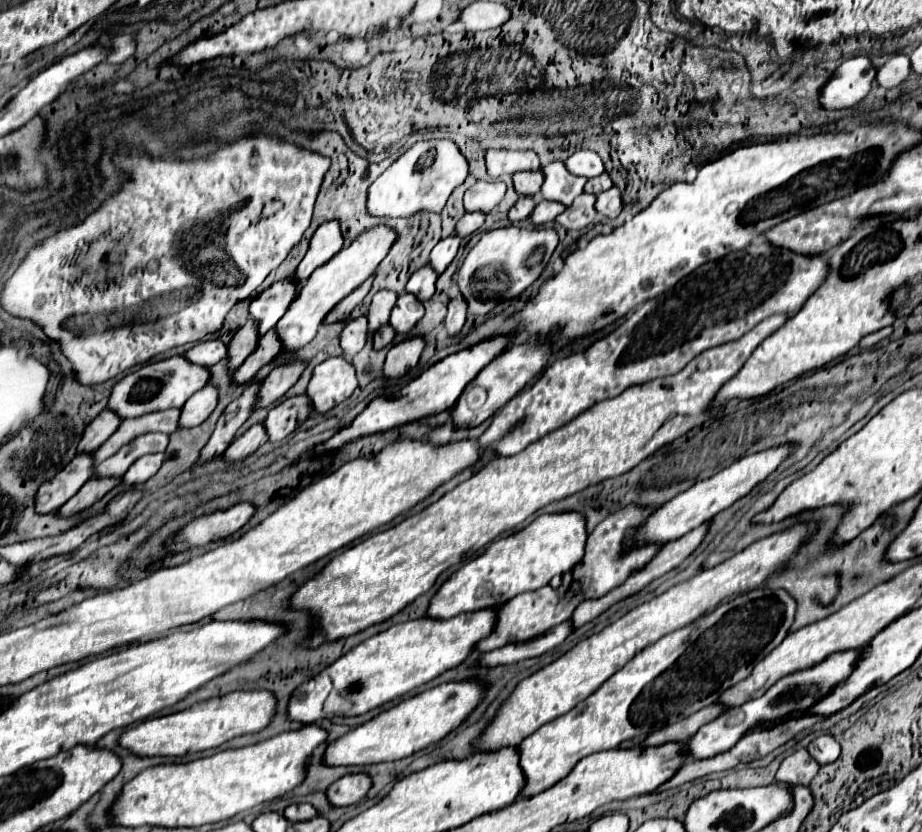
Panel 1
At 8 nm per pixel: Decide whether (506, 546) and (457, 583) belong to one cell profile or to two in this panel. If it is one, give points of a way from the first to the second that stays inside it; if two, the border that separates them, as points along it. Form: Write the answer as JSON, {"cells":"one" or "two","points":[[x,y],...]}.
{"cells":"one","points":[[489,559],[484,572],[471,573]]}

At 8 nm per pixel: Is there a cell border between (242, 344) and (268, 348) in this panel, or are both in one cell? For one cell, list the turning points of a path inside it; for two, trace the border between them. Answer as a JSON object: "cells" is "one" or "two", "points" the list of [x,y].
{"cells":"two","points":[[233,372],[239,369],[245,362],[245,359],[257,348],[259,337]]}

